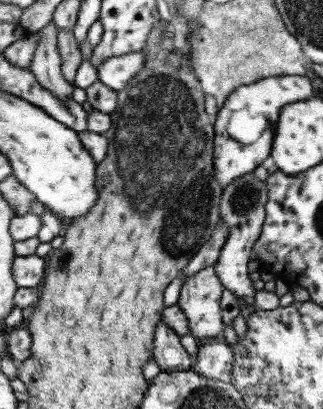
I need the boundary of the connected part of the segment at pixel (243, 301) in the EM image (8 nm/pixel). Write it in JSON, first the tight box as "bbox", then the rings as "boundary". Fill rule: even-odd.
{"bbox":[215,173,269,319],"boundary":[[[251,173],[231,182],[220,201],[222,217],[229,226],[230,236],[215,265],[216,272],[224,287],[234,293],[240,301],[240,315],[245,319],[249,319],[258,310],[255,303],[258,289],[249,277],[249,258],[254,254],[255,245],[262,234],[269,194],[269,183],[259,180],[257,174]]]}

